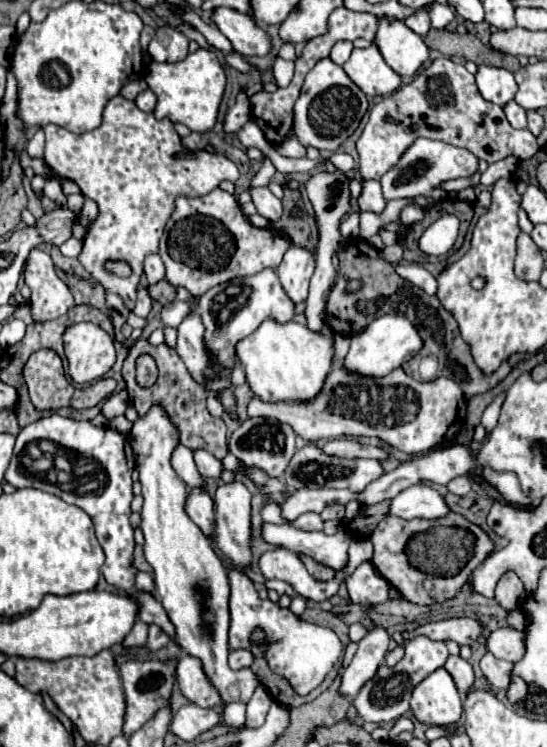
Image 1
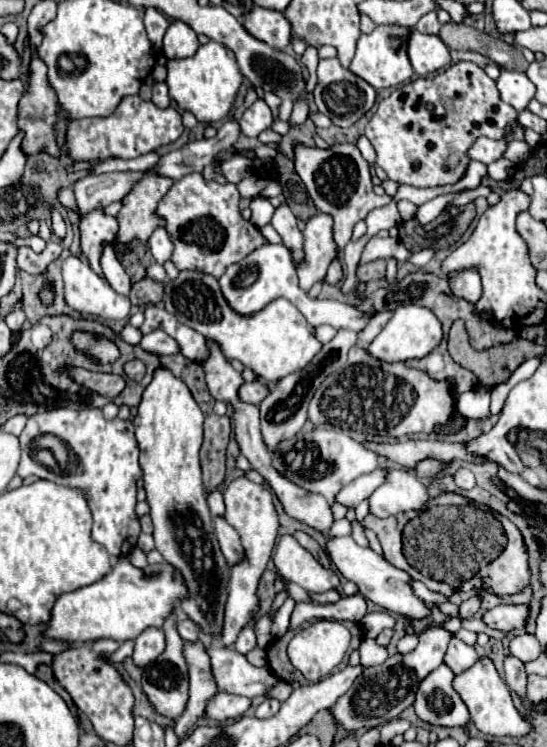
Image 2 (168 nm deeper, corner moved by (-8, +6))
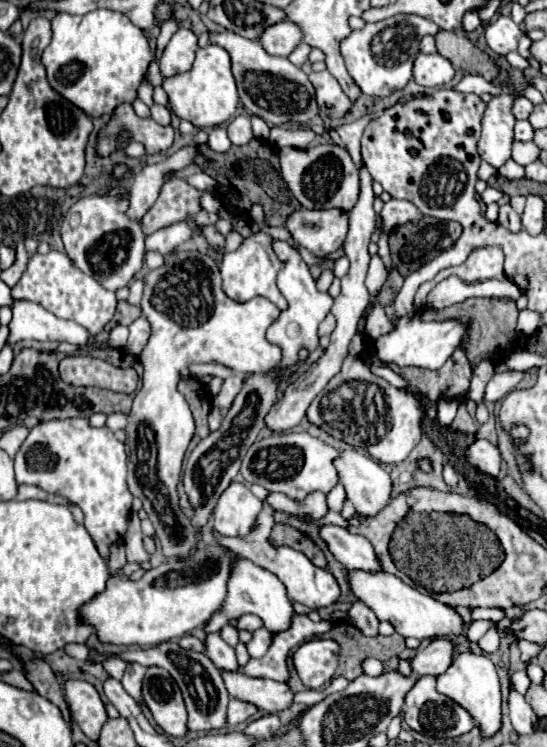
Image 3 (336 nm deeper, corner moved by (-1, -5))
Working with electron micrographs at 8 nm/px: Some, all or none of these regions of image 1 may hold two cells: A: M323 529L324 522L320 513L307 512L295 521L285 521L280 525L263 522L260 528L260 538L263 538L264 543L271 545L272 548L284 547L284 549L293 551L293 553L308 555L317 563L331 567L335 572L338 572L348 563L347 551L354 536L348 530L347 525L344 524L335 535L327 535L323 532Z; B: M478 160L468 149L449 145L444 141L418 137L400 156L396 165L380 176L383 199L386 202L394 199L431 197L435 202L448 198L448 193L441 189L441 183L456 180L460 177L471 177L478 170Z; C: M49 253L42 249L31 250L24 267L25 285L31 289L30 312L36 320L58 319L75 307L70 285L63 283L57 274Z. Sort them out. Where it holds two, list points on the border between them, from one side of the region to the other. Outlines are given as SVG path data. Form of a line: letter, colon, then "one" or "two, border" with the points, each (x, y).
A: two, border (292, 522), (298, 528), (320, 530), (322, 532)
B: one
C: one

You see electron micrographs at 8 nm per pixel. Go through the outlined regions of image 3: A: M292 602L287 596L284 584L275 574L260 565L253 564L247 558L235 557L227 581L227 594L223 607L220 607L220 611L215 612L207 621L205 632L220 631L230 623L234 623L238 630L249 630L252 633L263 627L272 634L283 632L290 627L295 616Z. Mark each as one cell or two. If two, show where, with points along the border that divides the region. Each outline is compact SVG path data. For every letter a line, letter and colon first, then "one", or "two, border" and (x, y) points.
A: two, border (233, 622), (244, 613), (253, 613), (260, 618), (264, 626)

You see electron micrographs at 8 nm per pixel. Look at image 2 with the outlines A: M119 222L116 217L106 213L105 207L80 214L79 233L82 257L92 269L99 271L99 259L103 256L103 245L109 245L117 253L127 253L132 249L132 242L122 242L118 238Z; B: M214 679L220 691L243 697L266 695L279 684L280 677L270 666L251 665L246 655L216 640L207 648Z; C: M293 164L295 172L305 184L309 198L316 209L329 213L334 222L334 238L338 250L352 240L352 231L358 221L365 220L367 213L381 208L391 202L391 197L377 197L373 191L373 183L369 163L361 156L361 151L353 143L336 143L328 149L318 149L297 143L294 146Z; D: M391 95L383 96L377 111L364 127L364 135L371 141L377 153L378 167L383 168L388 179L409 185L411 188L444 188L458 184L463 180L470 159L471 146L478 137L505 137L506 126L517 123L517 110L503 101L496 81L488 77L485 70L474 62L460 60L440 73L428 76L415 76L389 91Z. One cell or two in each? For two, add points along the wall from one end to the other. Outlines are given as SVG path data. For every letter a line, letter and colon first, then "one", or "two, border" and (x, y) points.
A: one
B: one
C: one
D: one

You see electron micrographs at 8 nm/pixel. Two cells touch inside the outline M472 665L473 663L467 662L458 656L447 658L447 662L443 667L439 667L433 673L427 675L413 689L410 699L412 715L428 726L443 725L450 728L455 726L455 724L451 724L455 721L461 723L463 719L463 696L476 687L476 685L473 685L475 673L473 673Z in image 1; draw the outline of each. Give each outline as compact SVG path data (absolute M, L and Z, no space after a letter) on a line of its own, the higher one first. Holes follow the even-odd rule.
M450 656L450 658L447 658L445 665L443 665L449 675L451 675L451 678L453 678L458 693L463 696L476 687L476 685L473 685L475 673L473 673L472 665L473 663L467 662L458 656Z
M439 667L417 684L410 699L410 711L421 723L425 725L443 725L453 727L455 721L461 723L463 719L463 695L458 693L453 678L444 667Z

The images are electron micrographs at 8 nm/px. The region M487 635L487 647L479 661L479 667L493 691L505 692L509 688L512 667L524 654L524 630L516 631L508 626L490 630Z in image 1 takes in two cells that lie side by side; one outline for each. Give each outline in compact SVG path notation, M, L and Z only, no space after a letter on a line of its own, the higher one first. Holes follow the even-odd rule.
M508 626L490 630L487 635L485 651L491 652L497 659L513 664L520 661L524 654L524 630L516 631Z
M483 651L483 653L485 655L481 657L479 667L485 675L484 681L490 683L493 691L499 692L498 689L501 689L501 692L505 692L509 688L513 663L497 659L491 652Z

